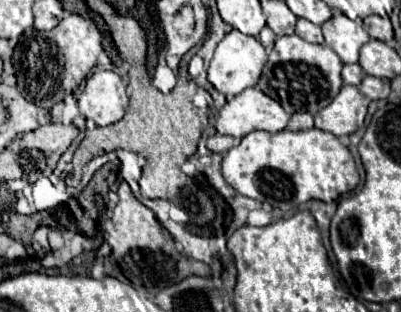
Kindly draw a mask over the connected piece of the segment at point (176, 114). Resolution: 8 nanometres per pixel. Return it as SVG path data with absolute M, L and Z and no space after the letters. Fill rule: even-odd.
M186 75L179 76L174 91L167 95L154 89L152 85L130 85L130 107L118 123L110 127L95 127L86 130L85 136L75 151L72 165L75 172L83 168L94 157L118 149L128 149L146 159L142 177L138 179L140 191L150 199L168 199L178 203L180 195L186 197L186 187L190 187L190 177L182 173L182 163L196 153L200 135L208 125L211 95L199 87Z

